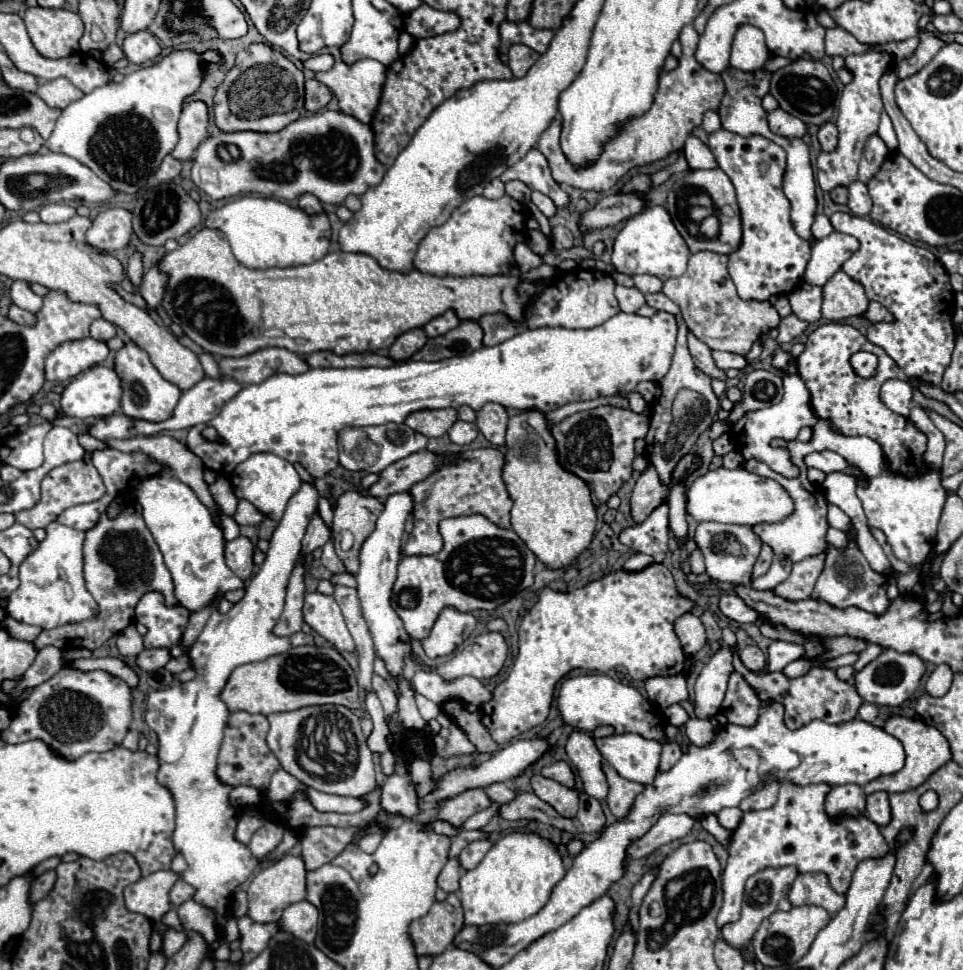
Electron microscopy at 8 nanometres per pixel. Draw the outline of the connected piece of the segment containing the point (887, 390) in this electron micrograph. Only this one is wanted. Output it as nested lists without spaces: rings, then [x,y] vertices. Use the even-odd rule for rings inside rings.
[[[892,378],[884,382],[884,388],[880,392],[882,402],[896,414],[908,416],[910,414],[910,402],[912,402],[912,388],[906,380]]]

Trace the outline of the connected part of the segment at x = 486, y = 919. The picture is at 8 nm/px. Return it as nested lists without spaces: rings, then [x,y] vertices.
[[[512,832],[502,836],[478,866],[464,872],[460,878],[457,894],[466,924],[520,922],[534,916],[548,902],[552,888],[562,880],[564,872],[562,856],[548,838],[534,832]]]

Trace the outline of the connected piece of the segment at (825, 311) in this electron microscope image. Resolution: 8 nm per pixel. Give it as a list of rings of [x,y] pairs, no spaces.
[[[836,272],[824,284],[822,316],[830,322],[842,322],[852,316],[862,316],[868,310],[870,300],[864,294],[862,284],[852,280],[844,272]]]

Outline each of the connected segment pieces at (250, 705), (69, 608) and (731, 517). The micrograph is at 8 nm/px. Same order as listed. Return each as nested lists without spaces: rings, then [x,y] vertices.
[[[300,646],[260,662],[242,664],[230,674],[220,698],[230,714],[244,710],[268,716],[272,712],[298,710],[314,704],[340,704],[352,710],[360,708],[354,670],[332,646]]]
[[[50,522],[46,532],[48,536],[20,566],[20,586],[8,598],[8,616],[22,624],[34,624],[44,630],[94,618],[98,604],[84,582],[82,544],[86,534],[60,522]]]
[[[718,468],[710,470],[708,474],[696,478],[696,482],[688,490],[688,502],[686,502],[686,512],[698,520],[714,520],[714,522],[724,522],[724,524],[774,524],[782,522],[794,512],[794,502],[790,494],[776,482],[758,474],[752,474],[744,468]]]

